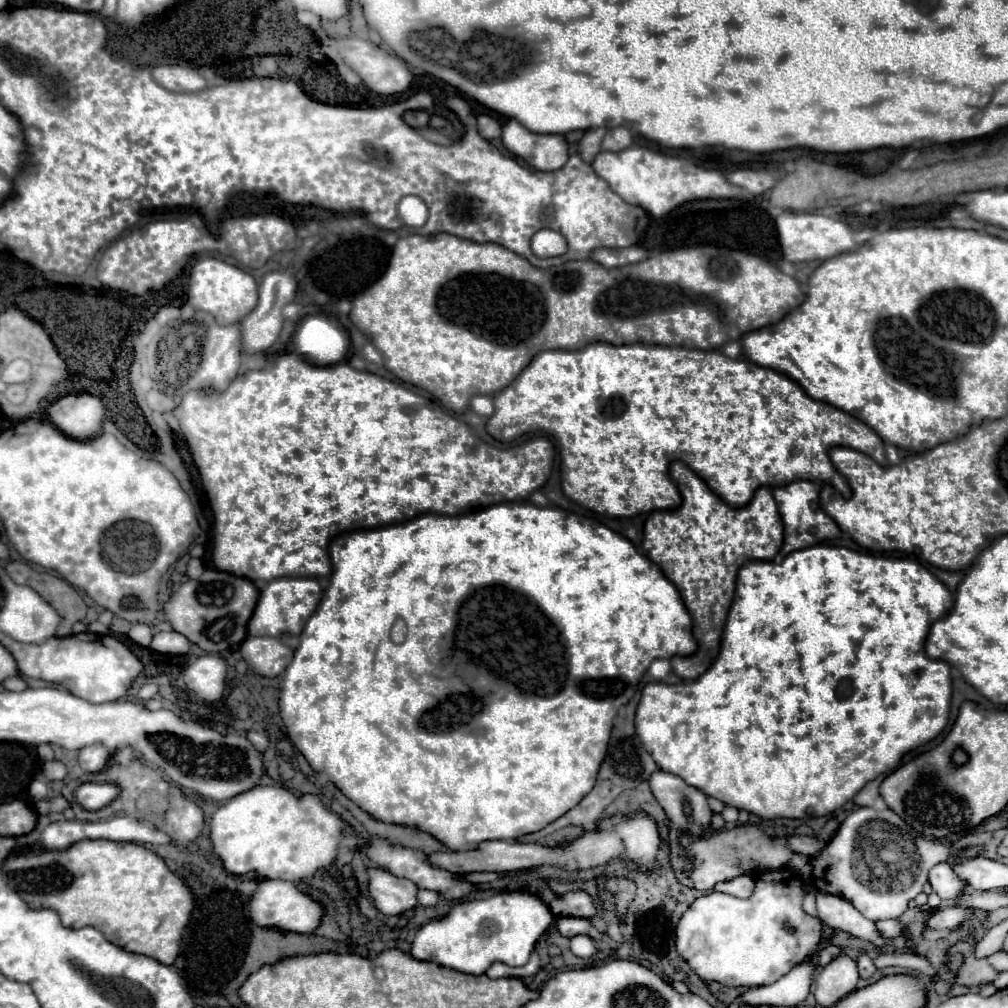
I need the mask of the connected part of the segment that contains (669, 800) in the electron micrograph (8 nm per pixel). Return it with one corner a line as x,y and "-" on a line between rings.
664,771
652,773
650,789
674,827
694,837
700,837
706,829
712,827
708,797
700,789
686,785
680,777

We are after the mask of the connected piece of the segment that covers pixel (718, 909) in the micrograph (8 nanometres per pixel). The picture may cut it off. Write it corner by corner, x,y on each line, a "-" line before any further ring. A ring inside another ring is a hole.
788,869
766,871
756,879
756,889
750,899
738,899
726,893
710,893
696,899
688,911
682,915
676,927
676,951
688,965
696,971
698,977
706,981
718,981
724,987
752,987
752,985
770,985
784,977
794,965
806,961
818,941
822,939
822,925
816,917
810,917
802,911
802,881
796,873
-
784,923
796,925
796,933
784,931

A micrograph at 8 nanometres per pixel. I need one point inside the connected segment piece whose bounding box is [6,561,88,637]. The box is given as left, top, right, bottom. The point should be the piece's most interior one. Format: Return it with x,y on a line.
64,598

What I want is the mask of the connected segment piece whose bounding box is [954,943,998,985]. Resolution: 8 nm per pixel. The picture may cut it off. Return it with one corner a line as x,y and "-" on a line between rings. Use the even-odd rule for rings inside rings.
958,943
954,947
956,951
964,953
964,965
958,971
958,983
962,985
980,985
980,983
992,983
994,977
998,975
996,969
992,969
986,959
976,959
974,957
974,945
970,943

